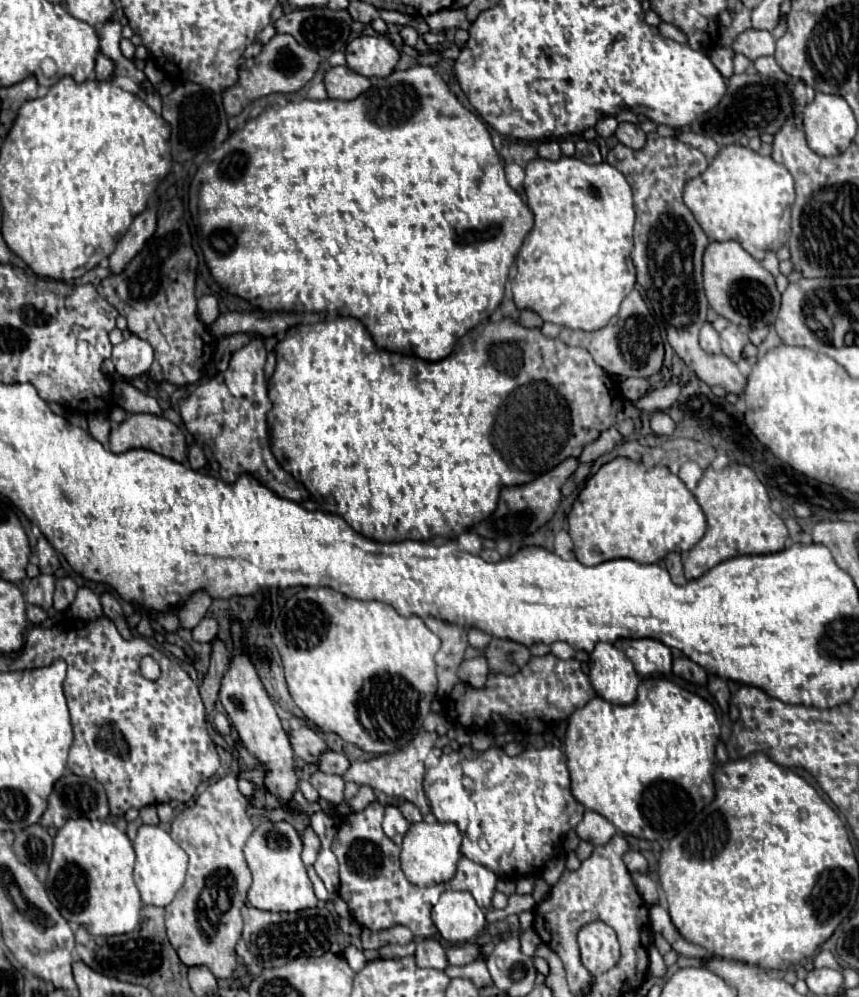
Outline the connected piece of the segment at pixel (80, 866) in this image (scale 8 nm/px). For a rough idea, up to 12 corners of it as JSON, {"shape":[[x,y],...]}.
{"shape":[[124,816],[69,819],[45,881],[71,925],[141,923]]}

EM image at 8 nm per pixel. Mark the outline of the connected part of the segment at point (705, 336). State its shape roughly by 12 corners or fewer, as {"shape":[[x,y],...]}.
{"shape":[[711,323],[701,327],[699,337],[705,353],[719,355],[719,333]]}

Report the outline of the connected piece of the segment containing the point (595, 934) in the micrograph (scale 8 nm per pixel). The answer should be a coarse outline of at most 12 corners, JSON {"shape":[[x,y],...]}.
{"shape":[[593,921],[579,931],[581,961],[593,975],[617,965],[615,931]]}

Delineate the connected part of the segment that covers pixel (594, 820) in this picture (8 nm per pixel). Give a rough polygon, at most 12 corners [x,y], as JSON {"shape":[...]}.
{"shape":[[595,811],[575,831],[583,841],[607,845],[615,827]]}

